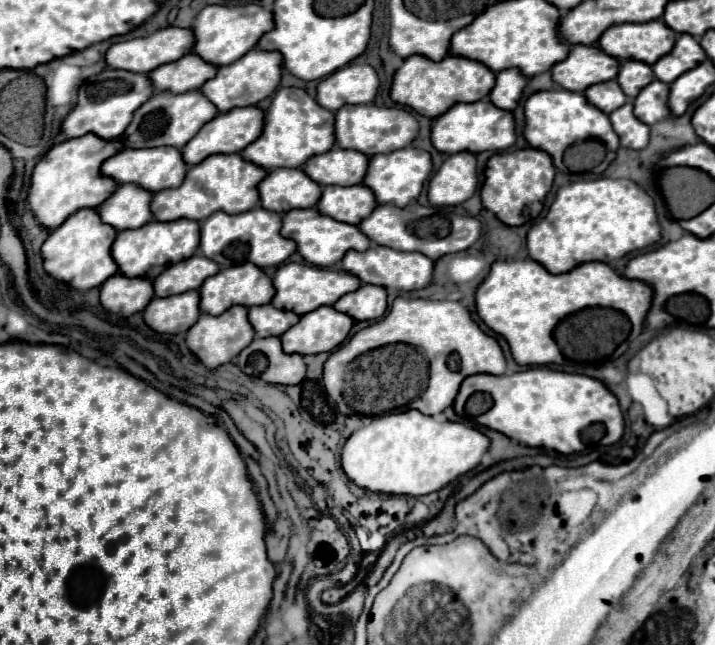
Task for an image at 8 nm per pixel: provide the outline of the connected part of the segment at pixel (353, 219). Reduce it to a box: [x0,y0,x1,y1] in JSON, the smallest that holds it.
[318,186,378,224]

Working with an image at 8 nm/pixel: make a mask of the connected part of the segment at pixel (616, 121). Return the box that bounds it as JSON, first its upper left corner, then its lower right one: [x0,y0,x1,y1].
[610,102,650,148]

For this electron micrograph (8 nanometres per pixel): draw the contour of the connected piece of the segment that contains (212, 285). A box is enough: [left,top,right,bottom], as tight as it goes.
[200,262,274,316]

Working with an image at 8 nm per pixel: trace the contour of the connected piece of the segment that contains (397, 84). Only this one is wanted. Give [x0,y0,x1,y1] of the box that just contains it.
[390,54,496,118]

